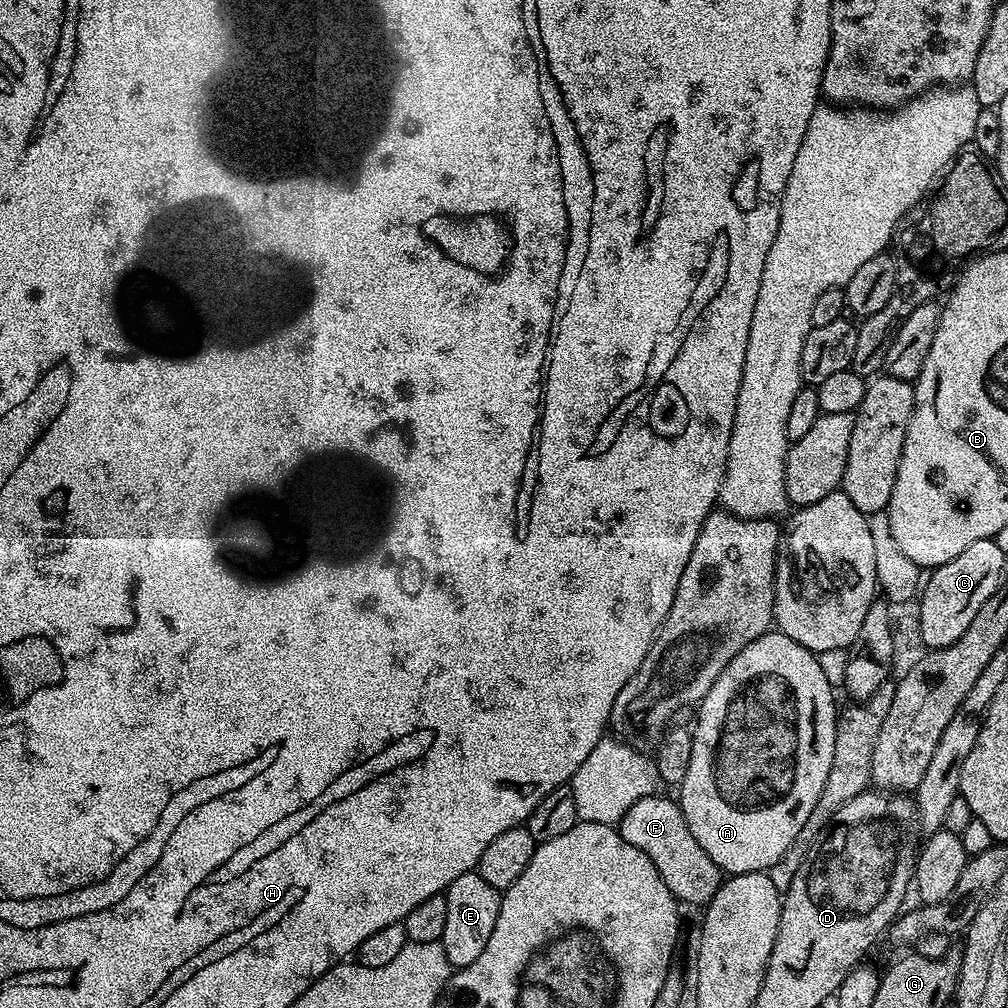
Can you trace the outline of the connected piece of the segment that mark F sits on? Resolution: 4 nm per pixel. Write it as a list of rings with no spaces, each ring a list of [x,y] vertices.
[[[657,794],[634,802],[634,806],[630,806],[621,818],[618,831],[626,842],[630,842],[630,846],[638,846],[638,850],[654,862],[662,882],[666,882],[670,894],[681,905],[706,906],[714,894],[718,894],[722,883],[720,867],[714,858],[710,858],[710,854],[706,854],[706,850],[702,850],[702,846],[698,846],[694,834],[690,834],[690,826],[686,826],[679,803],[673,797],[671,800],[668,796]]]

